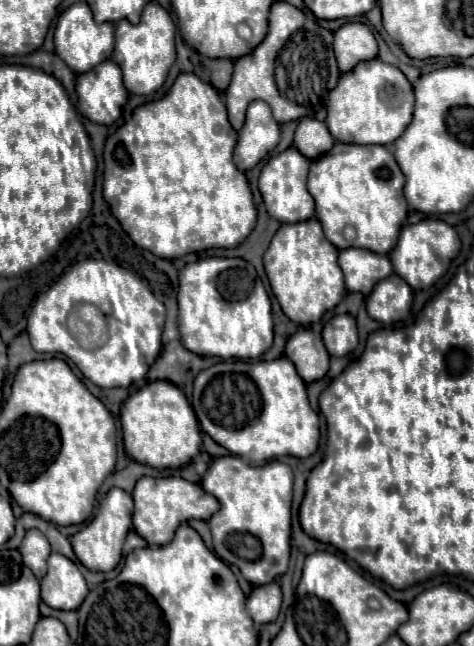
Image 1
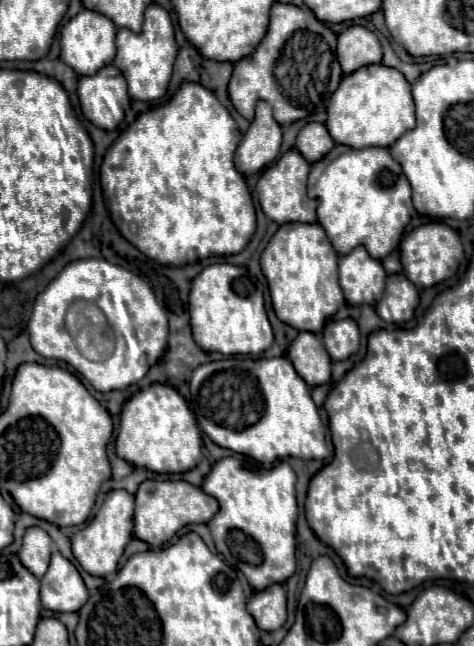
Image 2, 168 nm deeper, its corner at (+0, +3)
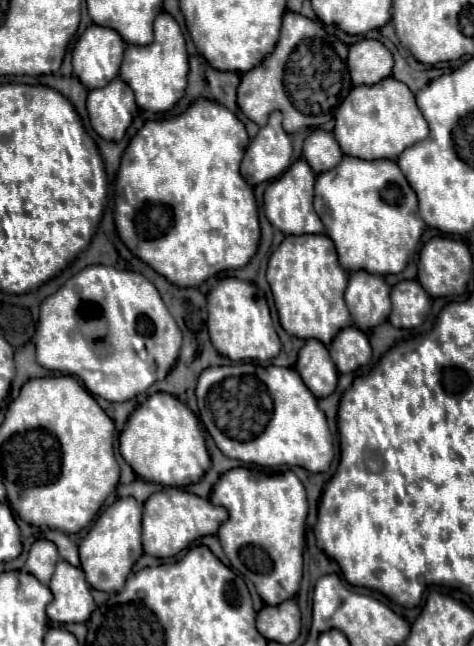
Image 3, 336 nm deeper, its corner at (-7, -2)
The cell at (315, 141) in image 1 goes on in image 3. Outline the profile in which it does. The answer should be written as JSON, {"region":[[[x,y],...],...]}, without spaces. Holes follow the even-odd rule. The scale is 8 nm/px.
{"region":[[[313,130],[303,144],[303,158],[315,170],[315,174],[327,172],[339,164],[343,152],[335,142],[335,136],[325,130]]]}

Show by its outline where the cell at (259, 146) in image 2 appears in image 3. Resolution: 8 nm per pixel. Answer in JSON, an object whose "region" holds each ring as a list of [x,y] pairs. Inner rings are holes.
{"region":[[[273,112],[269,122],[247,146],[245,158],[241,162],[241,174],[251,186],[275,180],[289,168],[291,154],[291,138],[281,126],[281,114]]]}

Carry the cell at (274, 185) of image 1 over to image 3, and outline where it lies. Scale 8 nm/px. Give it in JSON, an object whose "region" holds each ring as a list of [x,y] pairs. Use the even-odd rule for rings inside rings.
{"region":[[[303,158],[291,164],[291,168],[273,180],[265,190],[265,216],[267,220],[281,230],[283,234],[321,234],[323,224],[319,216],[313,210],[313,184],[315,184],[315,172]]]}

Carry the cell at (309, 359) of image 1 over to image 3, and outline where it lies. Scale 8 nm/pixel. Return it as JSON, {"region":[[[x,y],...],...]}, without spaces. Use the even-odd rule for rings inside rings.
{"region":[[[319,340],[305,342],[305,346],[299,350],[295,368],[299,370],[303,382],[315,394],[315,398],[329,396],[337,386],[339,372],[335,370],[327,348]]]}

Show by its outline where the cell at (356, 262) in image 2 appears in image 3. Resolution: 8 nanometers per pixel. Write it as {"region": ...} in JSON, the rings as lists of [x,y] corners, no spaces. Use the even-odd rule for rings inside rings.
{"region":[[[365,270],[349,272],[345,302],[349,306],[355,326],[367,332],[385,322],[391,312],[389,284],[383,276],[367,274]]]}

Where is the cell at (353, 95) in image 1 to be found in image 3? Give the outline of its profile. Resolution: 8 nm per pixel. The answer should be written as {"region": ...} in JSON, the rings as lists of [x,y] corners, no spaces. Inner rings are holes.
{"region":[[[393,76],[383,78],[375,86],[355,86],[351,94],[341,102],[335,114],[335,130],[333,130],[343,154],[363,158],[363,160],[379,160],[389,158],[397,160],[397,156],[415,142],[421,142],[429,134],[429,126],[415,104],[413,92]]]}

